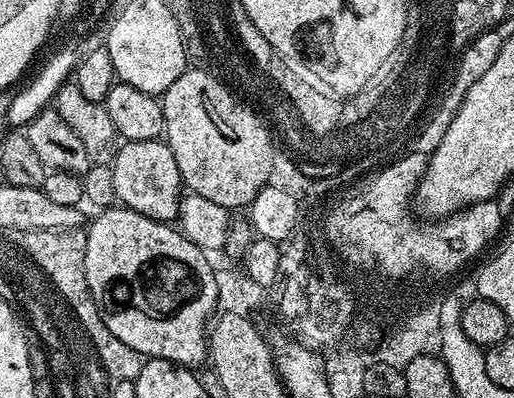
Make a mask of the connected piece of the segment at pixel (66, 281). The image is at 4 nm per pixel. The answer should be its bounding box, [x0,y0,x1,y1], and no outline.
[21,228,123,354]

